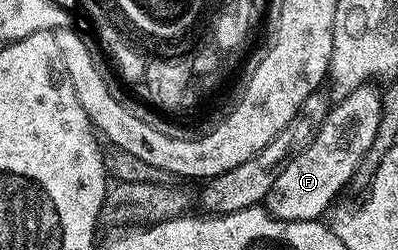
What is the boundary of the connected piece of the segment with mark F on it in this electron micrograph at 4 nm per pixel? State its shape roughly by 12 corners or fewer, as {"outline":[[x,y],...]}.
{"outline":[[362,85],[327,112],[264,202],[316,221],[376,139],[382,93]]}

